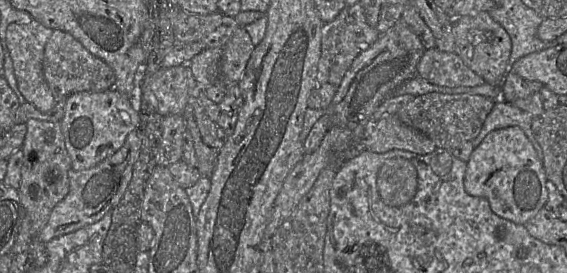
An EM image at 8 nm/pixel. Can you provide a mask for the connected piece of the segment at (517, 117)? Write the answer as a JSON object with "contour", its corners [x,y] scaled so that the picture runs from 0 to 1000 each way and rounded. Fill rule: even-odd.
{"contour":[[[885,359],[875,377],[859,421],[845,491],[834,509],[834,542],[841,538],[864,484],[899,462],[917,465],[933,513],[940,524],[951,579],[956,586],[956,549],[938,480],[940,425],[908,385],[889,370]]]}

